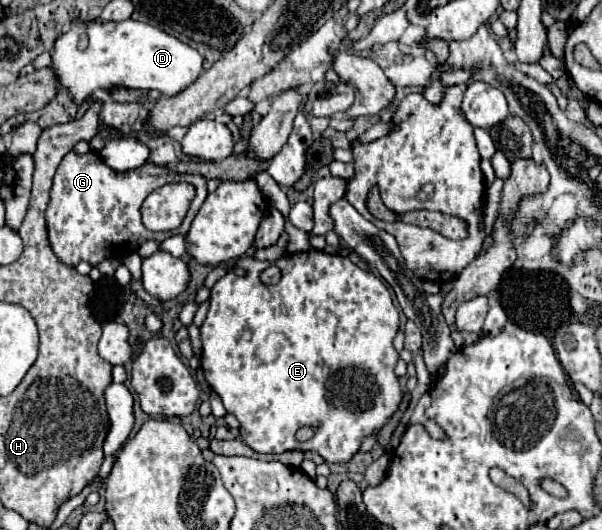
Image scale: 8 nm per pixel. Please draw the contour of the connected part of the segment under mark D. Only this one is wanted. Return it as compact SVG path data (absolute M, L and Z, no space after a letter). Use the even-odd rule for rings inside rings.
M124 20L124 22L74 22L72 30L64 40L56 40L52 52L52 68L62 86L72 92L74 102L84 102L92 98L94 90L110 90L112 86L158 90L162 94L174 96L188 88L200 74L202 62L198 50L180 42L178 38L150 26L146 22ZM86 34L90 44L86 50L78 50L78 38Z

